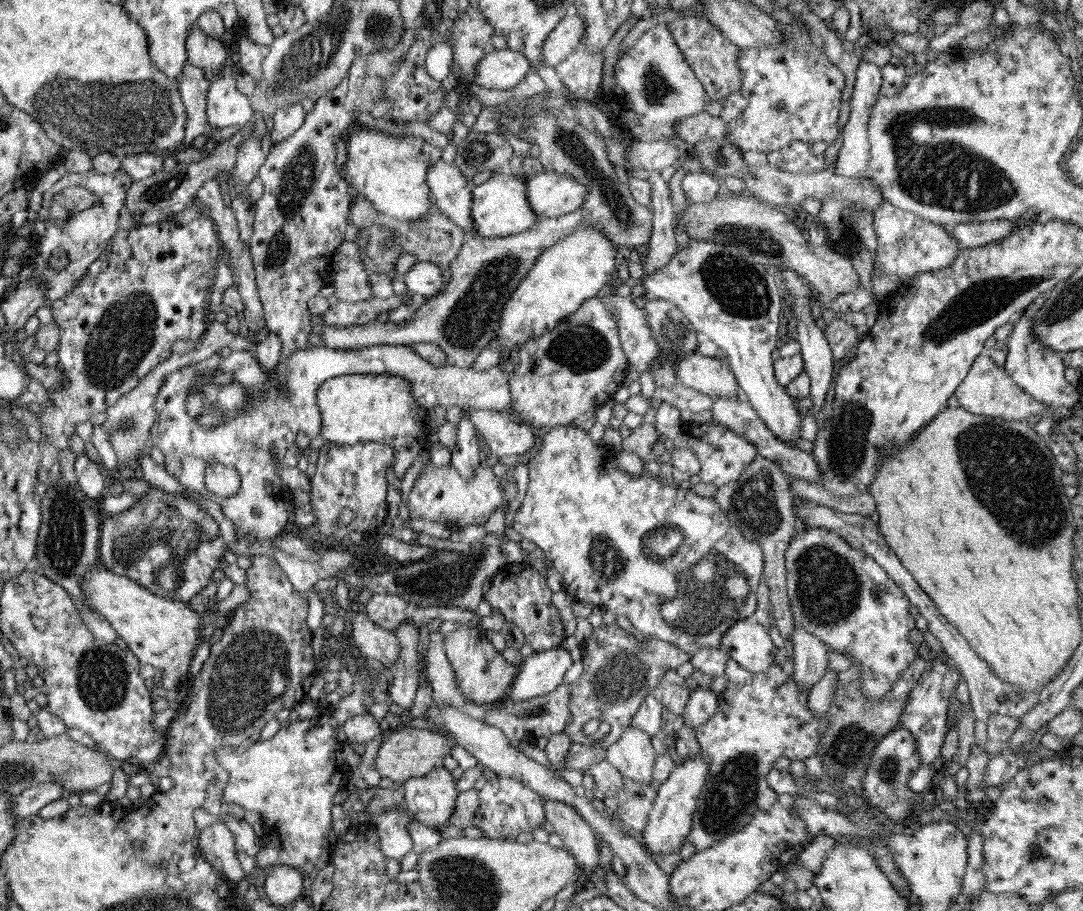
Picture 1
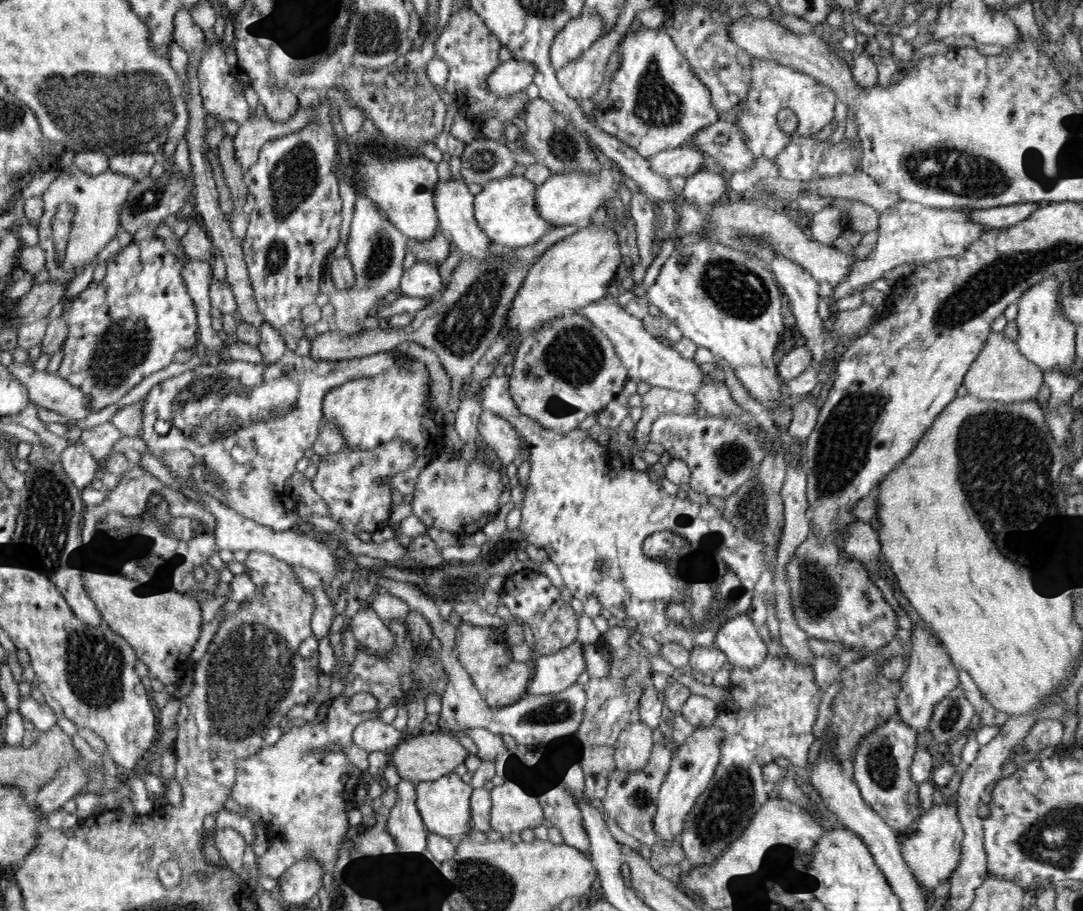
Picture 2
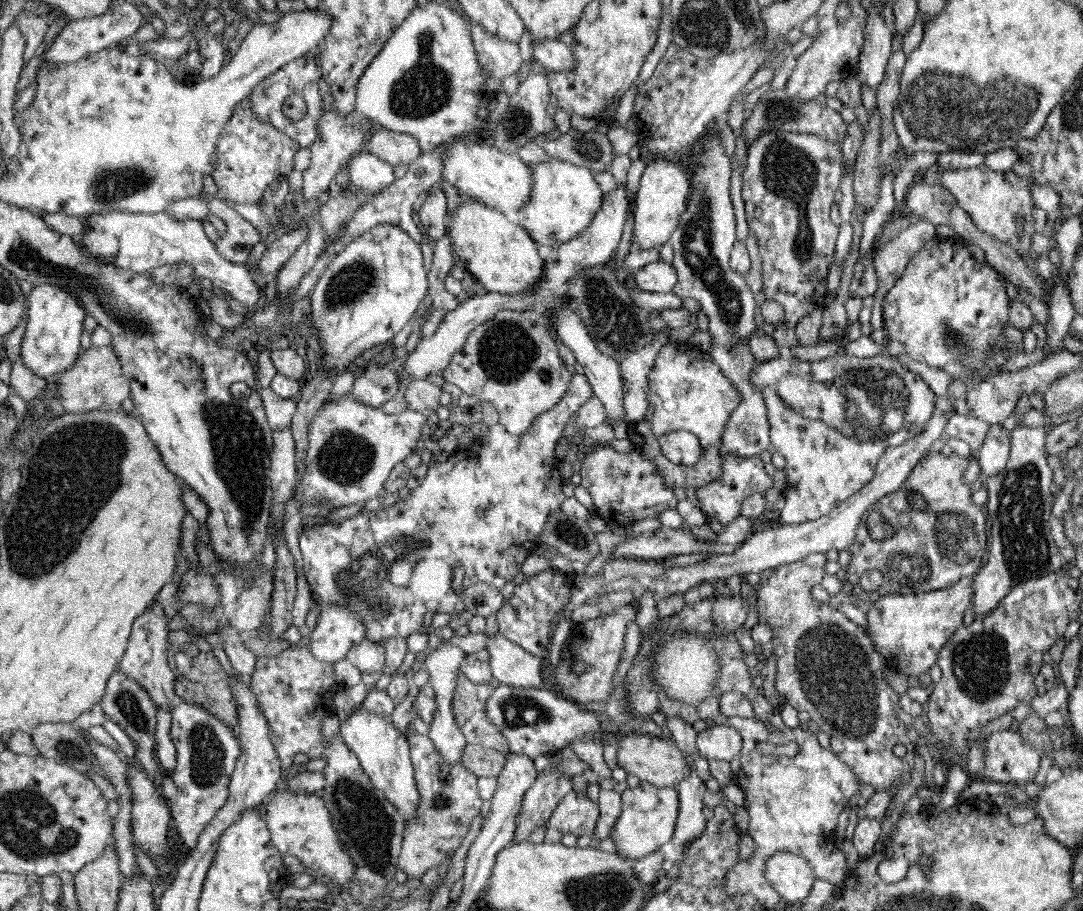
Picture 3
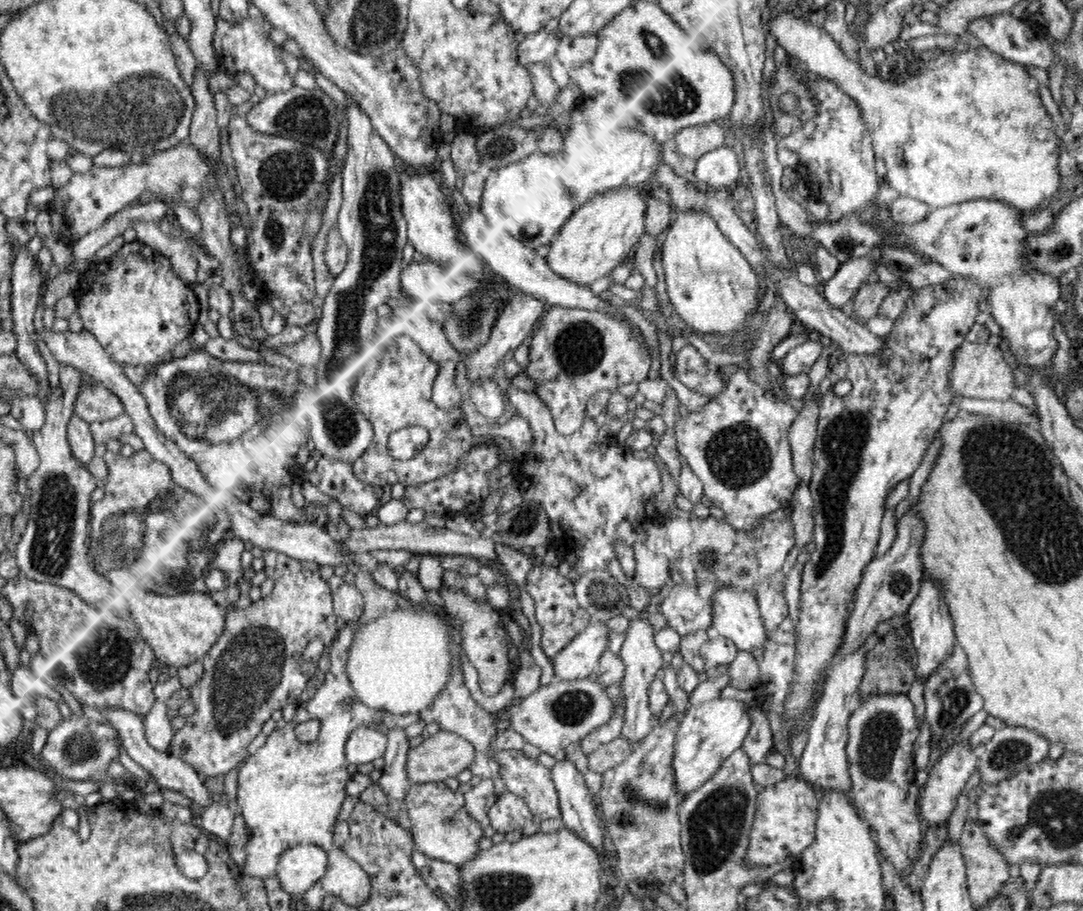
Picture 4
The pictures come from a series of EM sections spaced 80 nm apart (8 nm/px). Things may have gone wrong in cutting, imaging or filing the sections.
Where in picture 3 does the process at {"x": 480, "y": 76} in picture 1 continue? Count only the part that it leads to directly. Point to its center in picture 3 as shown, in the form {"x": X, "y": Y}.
{"x": 554, "y": 55}

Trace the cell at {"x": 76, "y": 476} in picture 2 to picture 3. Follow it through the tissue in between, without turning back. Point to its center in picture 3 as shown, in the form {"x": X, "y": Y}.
{"x": 993, "y": 456}

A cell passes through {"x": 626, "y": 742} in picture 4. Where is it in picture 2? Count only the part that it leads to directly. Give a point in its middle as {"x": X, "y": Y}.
{"x": 597, "y": 760}

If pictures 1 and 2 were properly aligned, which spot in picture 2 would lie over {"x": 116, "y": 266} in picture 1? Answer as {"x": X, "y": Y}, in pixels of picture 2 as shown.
{"x": 115, "y": 278}

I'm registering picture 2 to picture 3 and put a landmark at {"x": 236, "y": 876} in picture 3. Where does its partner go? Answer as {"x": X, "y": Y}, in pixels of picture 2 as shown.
{"x": 852, "y": 878}

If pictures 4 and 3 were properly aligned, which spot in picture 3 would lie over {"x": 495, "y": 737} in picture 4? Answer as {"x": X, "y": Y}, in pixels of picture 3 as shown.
{"x": 590, "y": 740}

